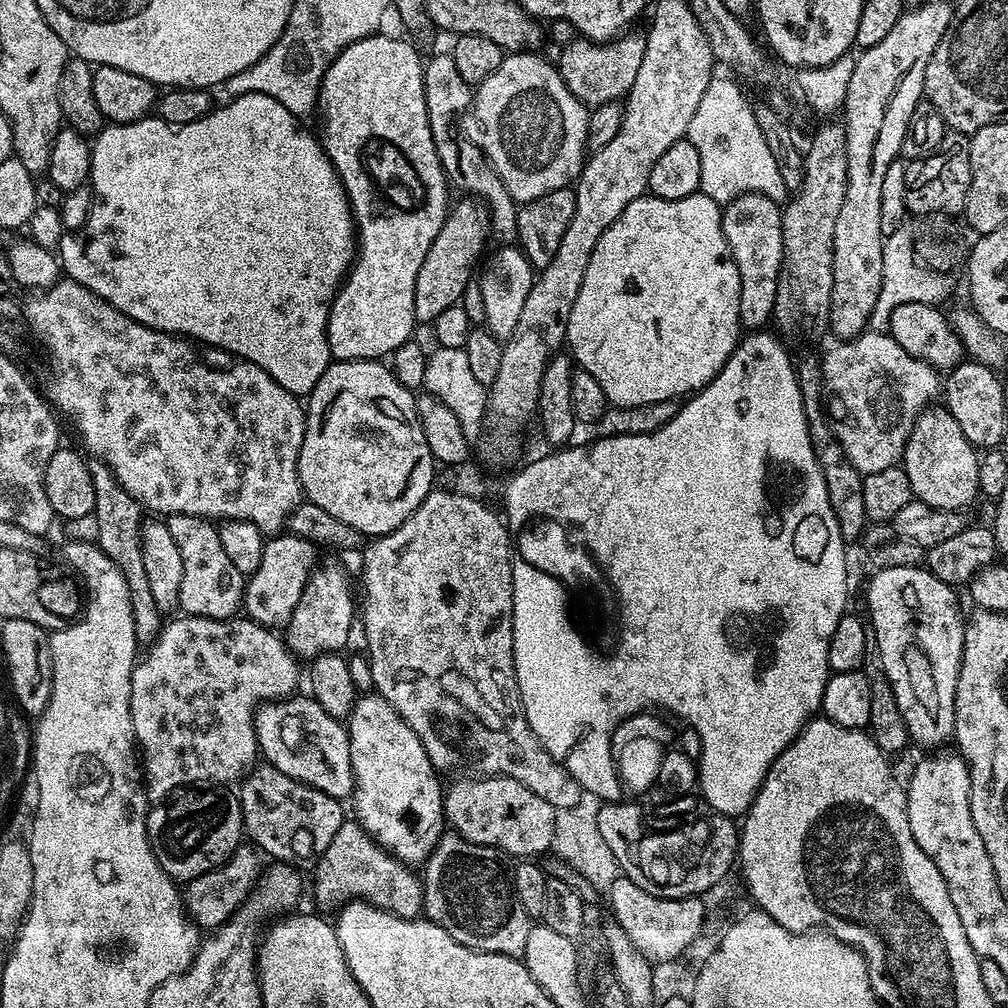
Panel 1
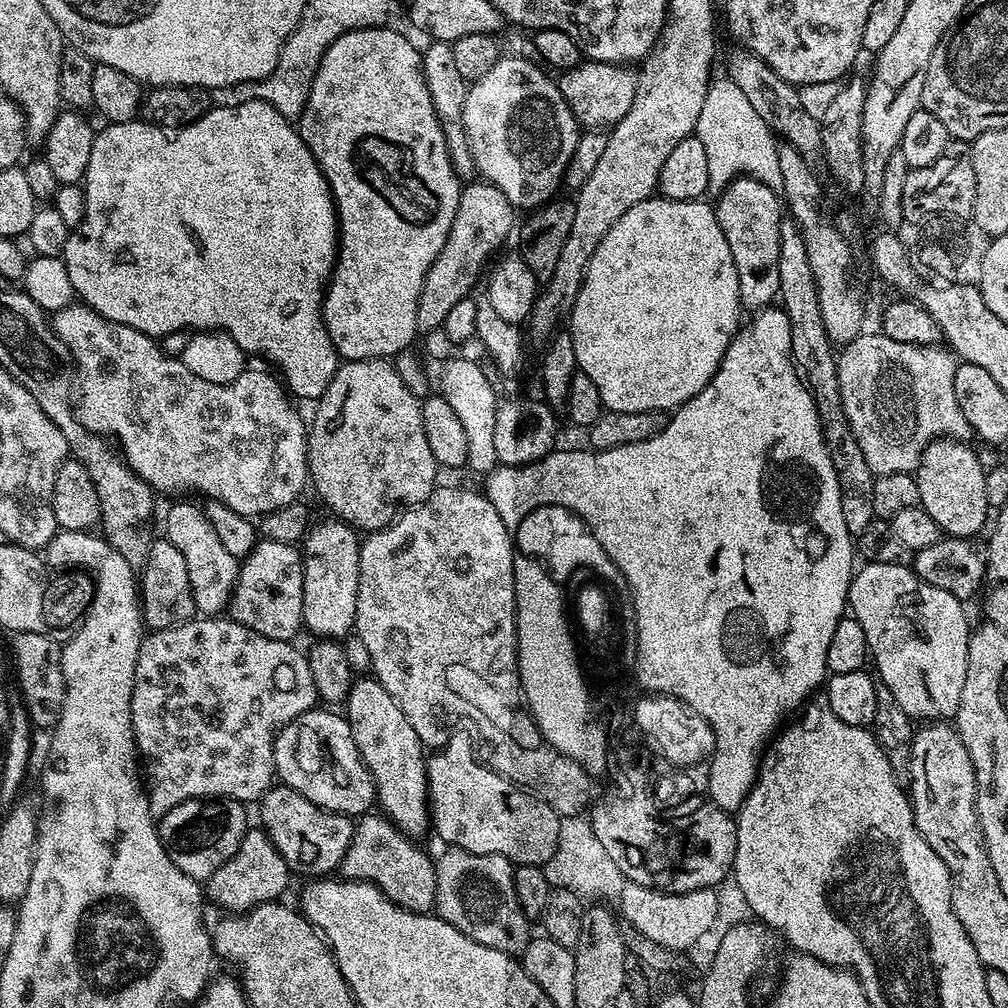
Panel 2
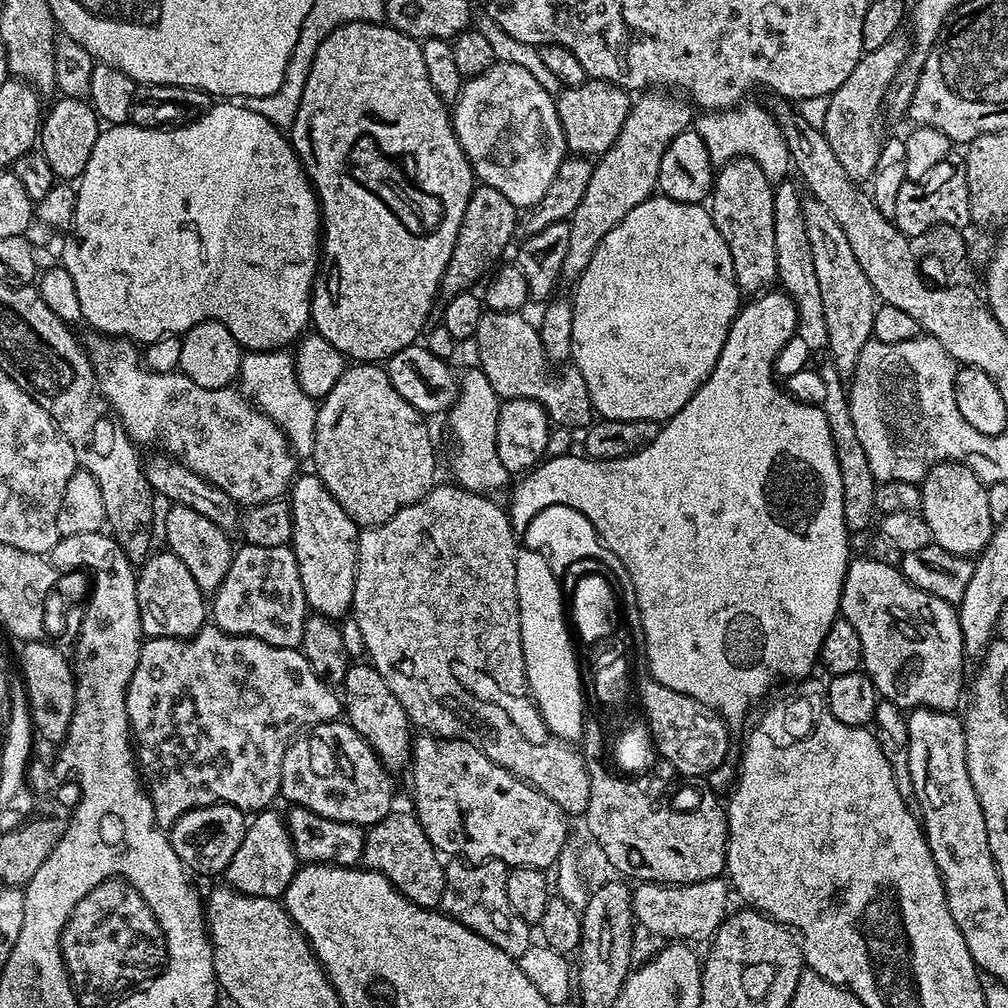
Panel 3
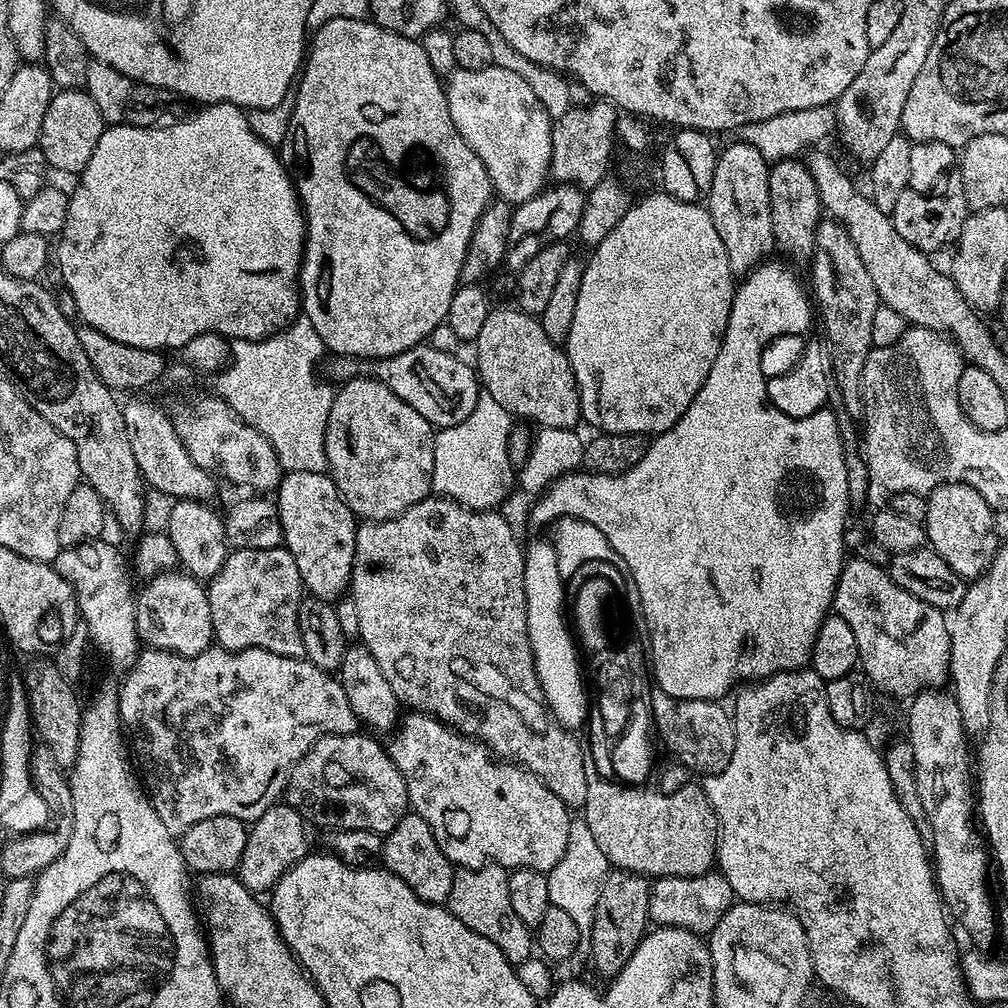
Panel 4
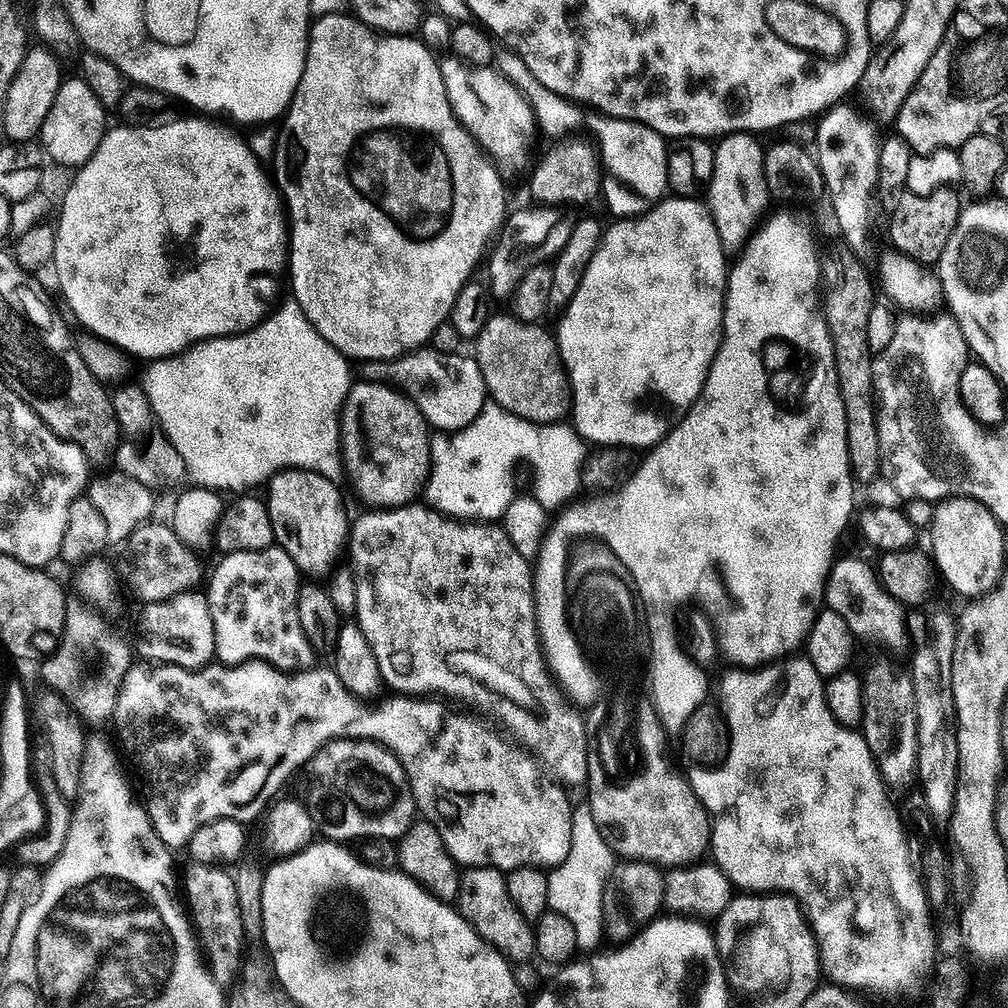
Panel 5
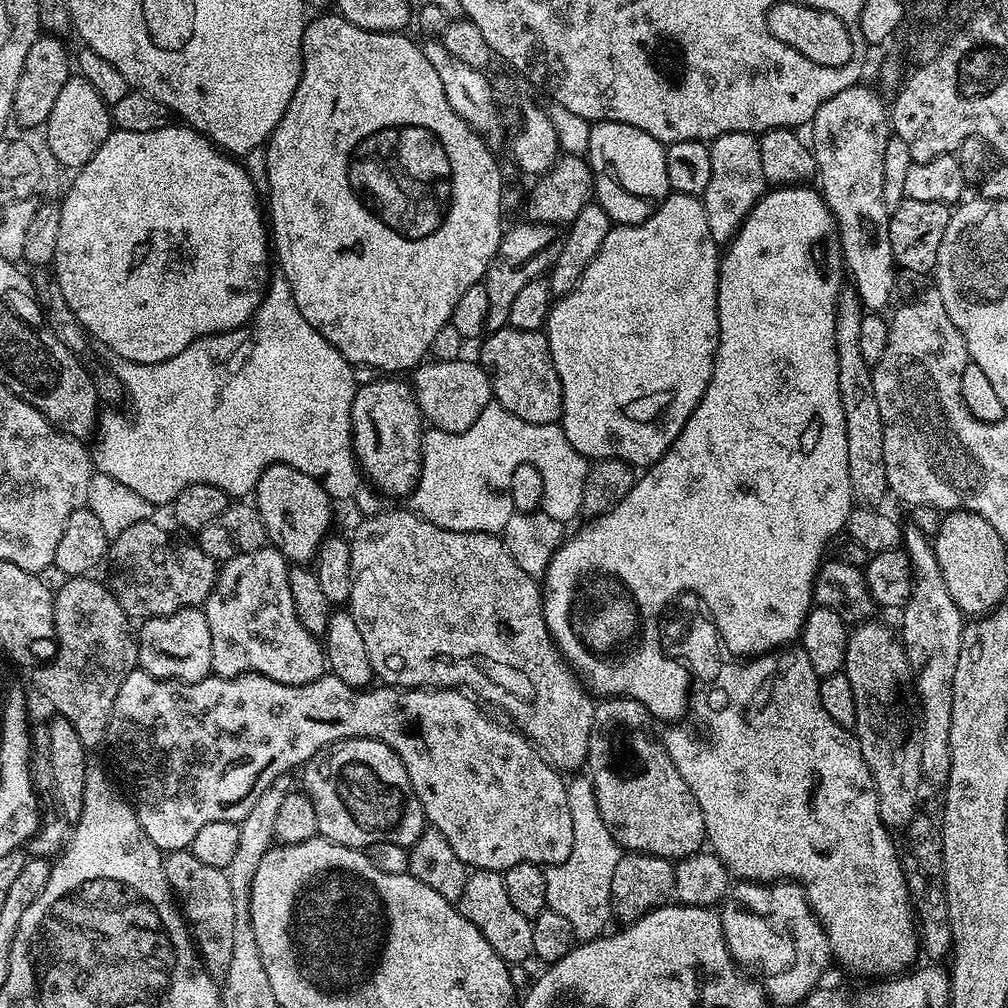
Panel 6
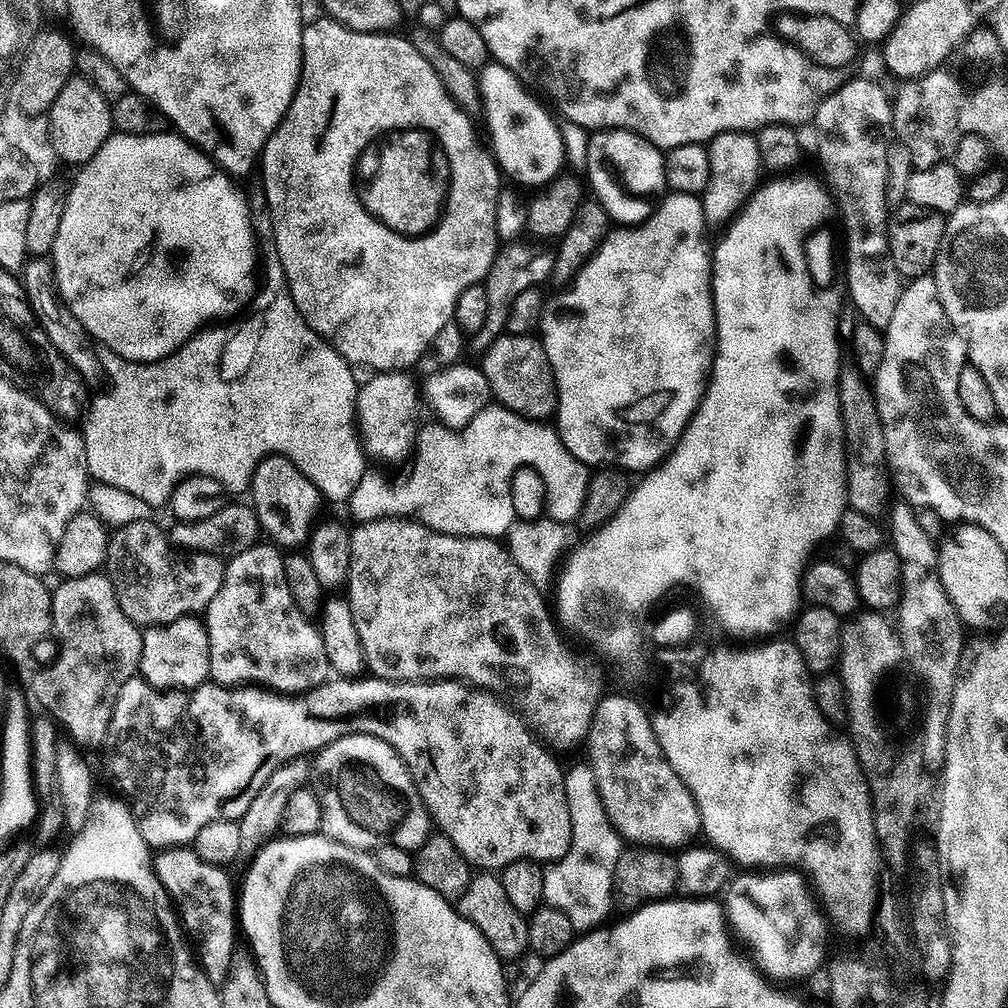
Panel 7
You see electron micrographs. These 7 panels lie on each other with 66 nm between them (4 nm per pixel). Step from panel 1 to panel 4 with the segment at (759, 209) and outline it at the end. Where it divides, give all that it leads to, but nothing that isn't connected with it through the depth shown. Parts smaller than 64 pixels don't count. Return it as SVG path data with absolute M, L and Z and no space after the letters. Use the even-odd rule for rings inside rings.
M735 143L719 149L714 166L714 186L710 186L706 207L714 222L714 230L718 230L718 238L722 238L722 246L728 251L730 270L737 277L744 278L752 269L761 267L774 252L768 185L770 164L758 154L758 150L754 150L754 146Z

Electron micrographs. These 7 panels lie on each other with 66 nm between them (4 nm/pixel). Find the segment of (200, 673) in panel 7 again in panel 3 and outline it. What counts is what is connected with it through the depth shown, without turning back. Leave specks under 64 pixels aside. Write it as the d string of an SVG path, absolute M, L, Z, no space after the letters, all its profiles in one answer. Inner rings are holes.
M171 550L151 553L141 564L136 580L140 631L149 639L178 637L188 639L205 627L208 604L205 593L190 575L190 570Z

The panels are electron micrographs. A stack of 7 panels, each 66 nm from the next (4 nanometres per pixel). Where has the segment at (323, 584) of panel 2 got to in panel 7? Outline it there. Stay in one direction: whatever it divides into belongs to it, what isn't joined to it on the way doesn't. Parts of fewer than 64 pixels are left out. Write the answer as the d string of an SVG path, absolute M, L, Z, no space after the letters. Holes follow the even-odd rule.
M275 454L263 456L252 471L251 496L250 507L256 513L263 535L268 535L265 537L273 545L284 550L296 550L307 541L317 519L316 511L322 505L322 497L306 474L294 466L294 462Z

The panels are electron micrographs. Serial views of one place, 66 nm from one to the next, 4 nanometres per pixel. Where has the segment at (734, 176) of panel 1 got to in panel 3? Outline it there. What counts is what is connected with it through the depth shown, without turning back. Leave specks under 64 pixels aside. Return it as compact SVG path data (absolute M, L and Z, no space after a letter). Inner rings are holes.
M744 102L735 108L708 110L701 116L704 117L695 121L694 131L700 135L702 142L706 142L706 152L710 154L713 165L723 166L745 156L762 166L768 180L779 182L789 175L788 143L780 123L767 107L759 108L756 104Z

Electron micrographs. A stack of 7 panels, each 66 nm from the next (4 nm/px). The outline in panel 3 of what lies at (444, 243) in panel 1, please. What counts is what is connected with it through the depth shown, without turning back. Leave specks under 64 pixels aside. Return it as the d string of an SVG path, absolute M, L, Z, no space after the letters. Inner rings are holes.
M477 185L472 192L470 202L467 203L463 214L462 226L459 228L458 238L455 240L454 252L443 274L441 295L443 297L456 296L469 291L491 267L499 263L498 258L503 254L511 242L514 232L519 227L520 214L508 198L503 197L493 187Z

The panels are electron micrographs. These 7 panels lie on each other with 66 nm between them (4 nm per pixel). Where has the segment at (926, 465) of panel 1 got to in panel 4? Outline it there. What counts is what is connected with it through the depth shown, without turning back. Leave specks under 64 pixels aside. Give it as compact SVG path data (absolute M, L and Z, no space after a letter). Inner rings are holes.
M939 484L927 493L928 505L924 519L924 531L927 543L946 562L950 568L971 582L988 569L996 556L998 539L994 532L993 507L969 484Z

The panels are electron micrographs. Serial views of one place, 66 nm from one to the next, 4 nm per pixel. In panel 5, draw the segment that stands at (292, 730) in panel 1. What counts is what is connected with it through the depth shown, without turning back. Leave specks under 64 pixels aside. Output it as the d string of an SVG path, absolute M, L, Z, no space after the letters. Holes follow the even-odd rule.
M337 738L328 741L314 753L306 765L308 772L307 803L312 811L313 825L321 837L337 842L365 841L368 837L399 841L412 821L417 819L418 809L414 794L408 785L406 774L394 753L377 744L375 740L345 740Z

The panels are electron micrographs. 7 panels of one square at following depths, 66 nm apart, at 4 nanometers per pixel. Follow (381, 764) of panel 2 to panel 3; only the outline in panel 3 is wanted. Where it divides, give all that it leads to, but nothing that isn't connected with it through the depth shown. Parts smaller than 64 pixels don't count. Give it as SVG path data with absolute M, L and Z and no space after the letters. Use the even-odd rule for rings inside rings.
M349 663L342 685L342 712L348 725L376 751L385 768L397 770L396 768L402 767L403 764L405 767L411 761L413 725L409 721L406 710L402 710L402 702L394 698L390 686L386 686L386 678L378 674L372 663Z

